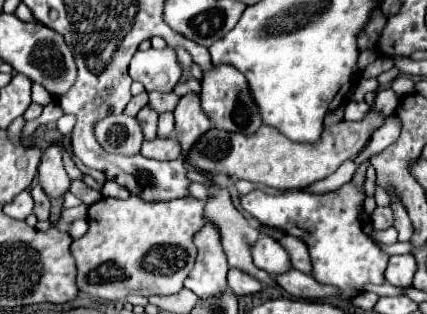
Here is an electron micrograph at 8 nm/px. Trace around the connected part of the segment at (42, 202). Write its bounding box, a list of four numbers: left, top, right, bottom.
[30,185,50,221]

